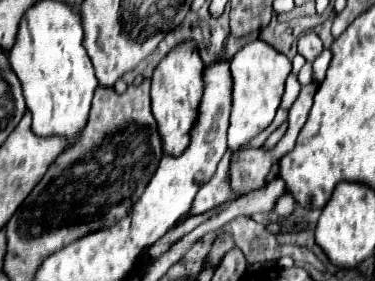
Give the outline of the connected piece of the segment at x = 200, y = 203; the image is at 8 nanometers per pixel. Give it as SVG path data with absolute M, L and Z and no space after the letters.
M227 149L227 152L223 156L223 162L219 164L217 168L217 174L209 180L209 184L205 184L193 204L191 204L191 210L189 210L189 216L197 216L197 214L205 214L217 206L223 206L227 202L231 202L235 198L235 192L229 184L229 178L227 178L228 169L230 165L232 152Z

